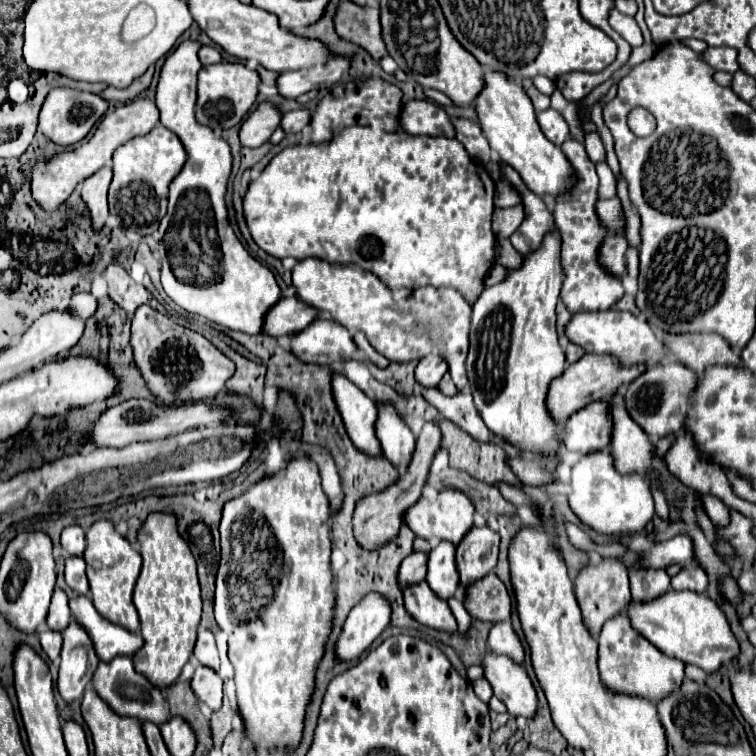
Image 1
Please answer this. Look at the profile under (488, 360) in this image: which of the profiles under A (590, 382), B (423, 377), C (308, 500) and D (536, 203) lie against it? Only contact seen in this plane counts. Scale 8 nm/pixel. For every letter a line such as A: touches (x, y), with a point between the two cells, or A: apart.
A: touches (546, 395)
B: apart
C: apart
D: touches (541, 241)

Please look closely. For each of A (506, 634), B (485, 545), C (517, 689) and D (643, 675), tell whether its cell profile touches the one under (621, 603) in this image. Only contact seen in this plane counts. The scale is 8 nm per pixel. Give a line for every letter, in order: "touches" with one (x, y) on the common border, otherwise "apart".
A: apart
B: apart
C: apart
D: touches (606, 621)

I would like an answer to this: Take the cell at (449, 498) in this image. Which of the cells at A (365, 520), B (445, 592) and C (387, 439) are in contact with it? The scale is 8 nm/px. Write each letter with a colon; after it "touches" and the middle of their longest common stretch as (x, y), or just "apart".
A: touches (408, 509)
B: touches (447, 541)
C: apart

